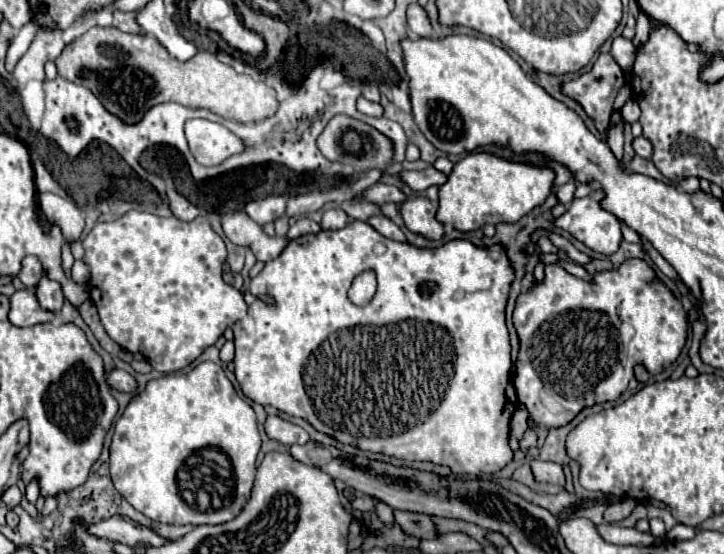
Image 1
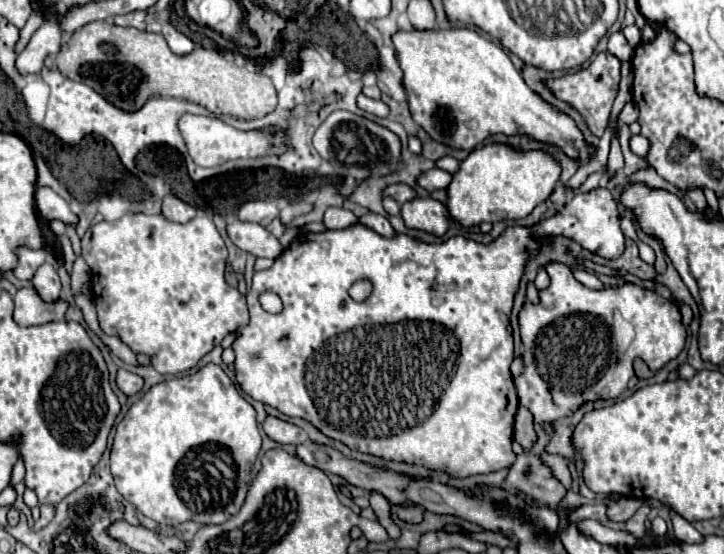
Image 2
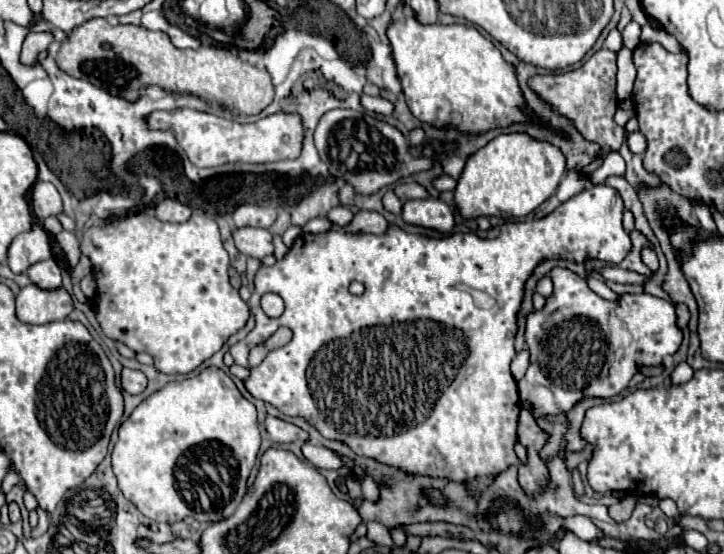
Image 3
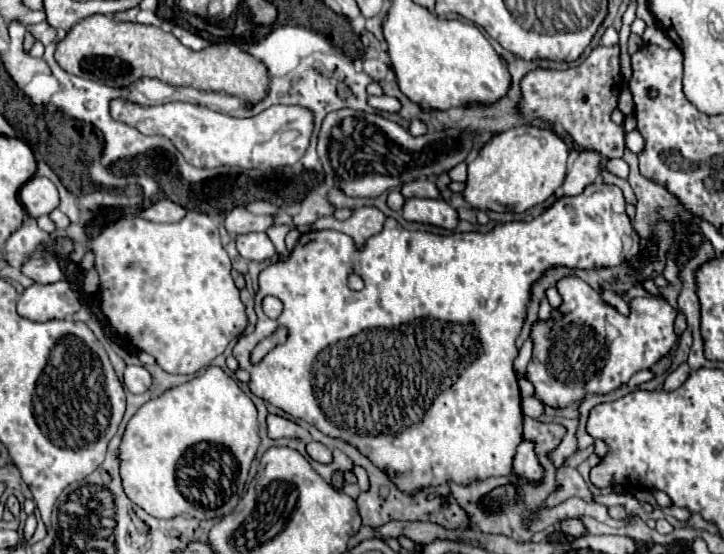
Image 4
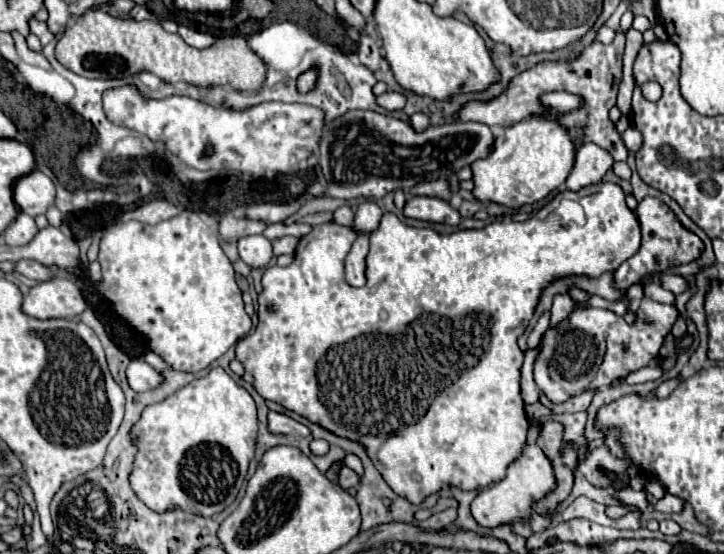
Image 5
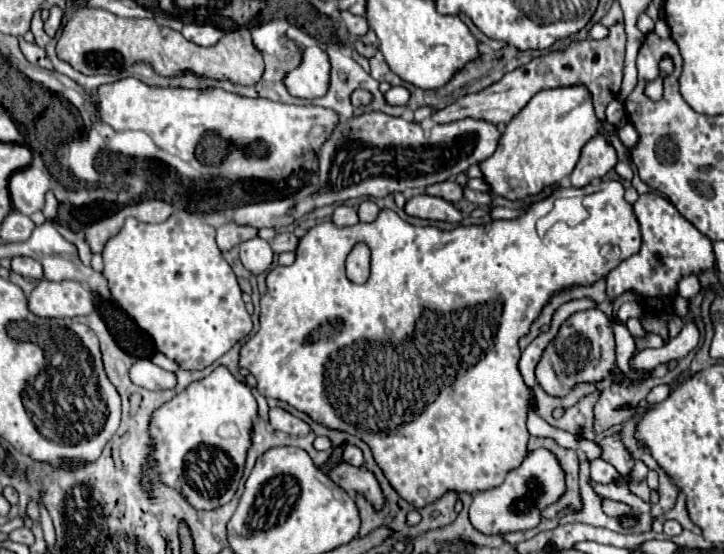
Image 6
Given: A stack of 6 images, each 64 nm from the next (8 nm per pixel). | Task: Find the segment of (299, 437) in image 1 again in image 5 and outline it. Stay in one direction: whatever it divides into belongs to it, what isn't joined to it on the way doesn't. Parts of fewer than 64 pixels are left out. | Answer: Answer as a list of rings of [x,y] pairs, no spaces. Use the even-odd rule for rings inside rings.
[[[268,412],[268,428],[272,434],[288,434],[288,436],[310,436],[310,430],[292,420],[286,414],[278,414],[278,412]]]

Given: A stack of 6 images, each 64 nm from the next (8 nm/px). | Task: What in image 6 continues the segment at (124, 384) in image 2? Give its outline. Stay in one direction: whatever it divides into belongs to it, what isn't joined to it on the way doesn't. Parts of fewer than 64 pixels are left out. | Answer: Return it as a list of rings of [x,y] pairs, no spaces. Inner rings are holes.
[[[136,360],[130,368],[130,380],[146,390],[166,390],[176,386],[176,376],[158,368],[150,360]]]

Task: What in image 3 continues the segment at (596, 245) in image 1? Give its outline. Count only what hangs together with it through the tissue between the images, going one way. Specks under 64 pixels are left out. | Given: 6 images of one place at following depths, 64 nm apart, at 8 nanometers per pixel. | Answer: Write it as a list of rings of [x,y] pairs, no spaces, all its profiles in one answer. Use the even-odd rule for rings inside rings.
[[[598,184],[598,186],[584,188],[584,192],[578,192],[568,202],[560,204],[546,218],[532,220],[532,222],[508,222],[508,224],[504,224],[500,230],[500,236],[496,236],[494,240],[484,240],[484,238],[478,238],[474,234],[452,234],[452,236],[444,236],[444,238],[436,240],[436,238],[426,238],[422,234],[406,234],[398,226],[390,226],[384,236],[364,234],[364,232],[352,234],[352,232],[336,232],[336,230],[328,230],[324,234],[300,234],[282,260],[278,260],[274,266],[262,266],[256,272],[254,292],[248,300],[248,306],[256,318],[256,326],[248,332],[248,336],[244,340],[236,342],[230,348],[230,354],[238,366],[244,366],[250,370],[250,376],[244,380],[244,386],[254,398],[272,404],[274,408],[278,408],[286,416],[304,418],[324,438],[340,440],[340,442],[348,444],[360,456],[370,456],[382,464],[404,468],[406,472],[412,472],[412,474],[440,476],[440,478],[448,478],[448,480],[456,480],[456,482],[472,480],[476,476],[500,474],[518,460],[516,452],[514,452],[514,444],[516,444],[516,420],[518,420],[518,412],[520,412],[520,398],[518,398],[516,380],[510,374],[510,362],[516,356],[516,350],[514,350],[516,314],[518,314],[518,308],[522,302],[524,282],[528,280],[528,276],[532,274],[536,264],[542,262],[544,258],[562,256],[562,258],[568,258],[574,262],[584,262],[586,258],[598,258],[604,262],[620,264],[620,260],[632,248],[630,236],[622,228],[622,210],[624,210],[624,204],[622,204],[622,198],[618,196],[618,192],[610,186]],[[354,280],[364,282],[366,292],[362,296],[354,296],[348,292],[348,286]],[[266,292],[276,292],[282,296],[286,310],[280,318],[270,318],[262,312],[260,296]],[[280,326],[286,326],[292,330],[292,340],[282,348],[270,350],[258,366],[254,366],[254,368],[248,366],[248,352],[254,346],[266,342]]]

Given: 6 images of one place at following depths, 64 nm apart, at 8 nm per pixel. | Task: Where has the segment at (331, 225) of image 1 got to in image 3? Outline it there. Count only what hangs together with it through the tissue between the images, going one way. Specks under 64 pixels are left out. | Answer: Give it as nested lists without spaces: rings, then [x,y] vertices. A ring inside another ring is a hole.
[[[336,206],[336,208],[332,208],[332,210],[328,212],[328,220],[330,220],[332,224],[338,224],[338,226],[348,226],[348,224],[352,222],[352,218],[354,218],[354,214],[352,214],[352,210],[346,208],[346,206]]]

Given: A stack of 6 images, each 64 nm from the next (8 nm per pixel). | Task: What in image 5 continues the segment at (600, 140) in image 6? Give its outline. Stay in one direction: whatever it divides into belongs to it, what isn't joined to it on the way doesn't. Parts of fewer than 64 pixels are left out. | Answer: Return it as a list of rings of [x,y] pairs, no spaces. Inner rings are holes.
[[[592,142],[583,143],[576,150],[576,162],[570,176],[566,178],[566,188],[578,192],[588,184],[598,184],[604,178],[606,170],[612,168],[612,164],[614,160],[609,152]]]

